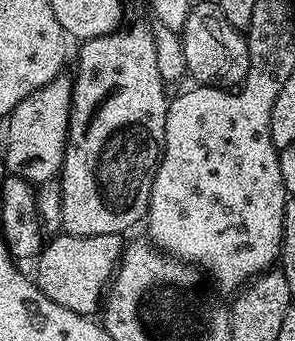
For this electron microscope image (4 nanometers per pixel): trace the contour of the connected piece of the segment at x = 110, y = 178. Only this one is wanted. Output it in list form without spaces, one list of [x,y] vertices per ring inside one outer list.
[[[127,29],[106,33],[100,37],[88,37],[79,49],[79,58],[75,61],[75,73],[71,82],[71,114],[68,119],[67,146],[64,149],[63,168],[59,182],[61,183],[61,229],[73,235],[109,235],[126,234],[130,225],[144,220],[147,215],[147,204],[153,187],[155,172],[159,159],[163,156],[163,140],[165,139],[165,119],[169,104],[169,93],[163,90],[163,77],[159,74],[159,53],[155,50],[155,37],[147,29]]]

